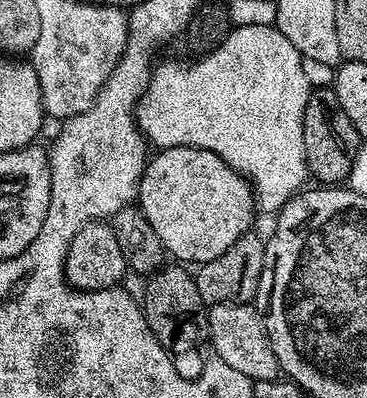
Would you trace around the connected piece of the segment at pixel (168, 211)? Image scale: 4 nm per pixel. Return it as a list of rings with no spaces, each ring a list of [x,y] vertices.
[[[174,146],[152,153],[143,167],[137,205],[157,232],[164,251],[183,264],[217,260],[229,244],[252,229],[251,217],[257,214],[250,182],[216,154],[196,146]]]

